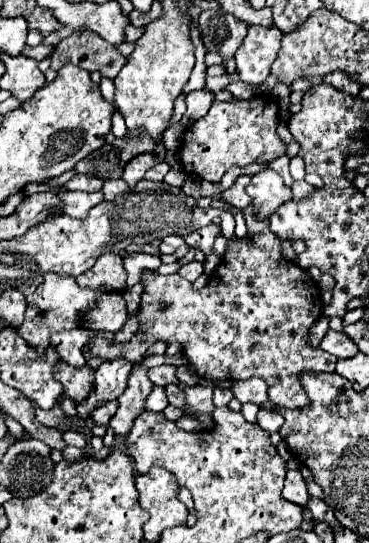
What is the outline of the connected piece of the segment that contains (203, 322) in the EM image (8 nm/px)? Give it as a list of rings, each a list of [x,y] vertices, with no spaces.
[[[249,205],[240,209],[243,212],[248,232],[246,237],[254,244],[248,245],[242,239],[228,242],[226,252],[222,256],[221,264],[225,267],[217,267],[215,275],[208,280],[208,284],[202,290],[192,290],[190,282],[180,278],[178,274],[160,276],[154,272],[146,272],[142,276],[142,282],[146,284],[146,290],[142,294],[140,302],[140,326],[134,338],[126,344],[112,344],[104,338],[90,340],[90,354],[102,356],[106,360],[114,360],[122,357],[136,364],[142,354],[158,340],[164,340],[168,344],[182,344],[182,350],[190,362],[190,366],[206,380],[248,380],[252,376],[264,378],[268,386],[268,398],[274,406],[282,408],[306,408],[310,406],[310,398],[306,396],[306,390],[302,388],[298,376],[302,372],[314,372],[314,374],[334,373],[338,359],[322,350],[314,350],[308,346],[308,328],[320,318],[320,298],[318,298],[318,286],[310,278],[310,274],[302,268],[298,268],[294,262],[286,260],[280,252],[280,238],[270,230],[268,218],[258,220],[256,218],[257,207]]]

